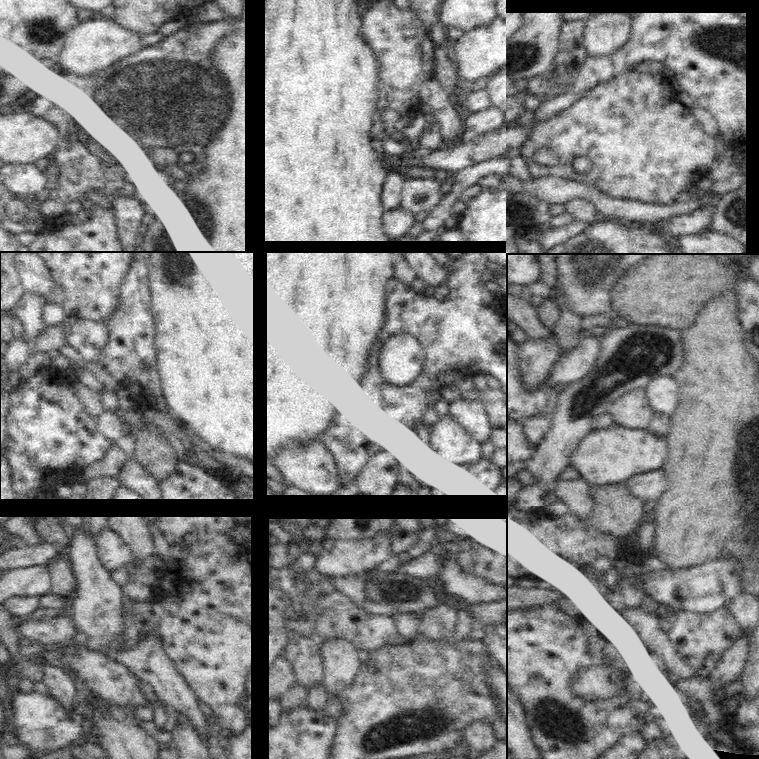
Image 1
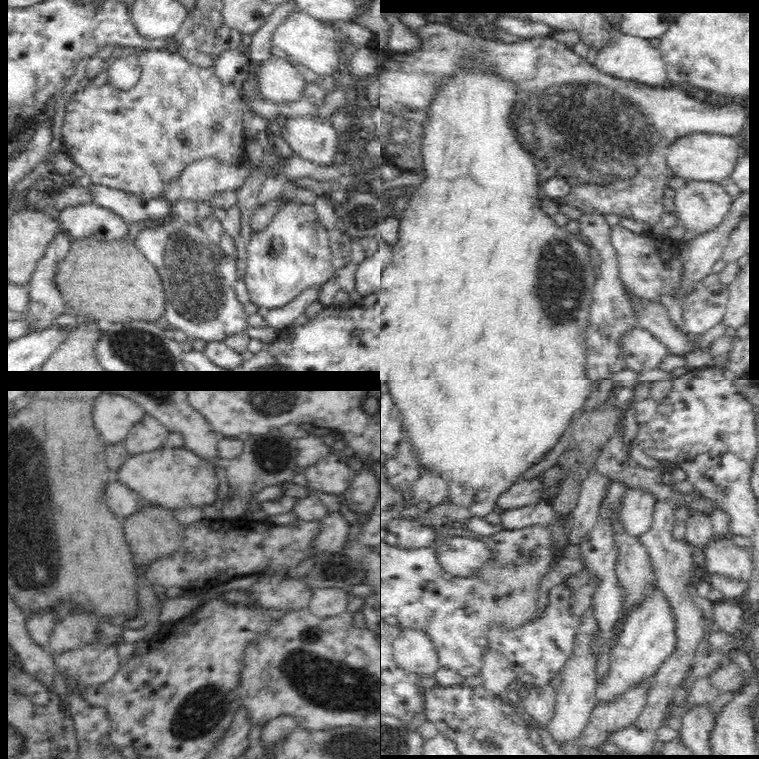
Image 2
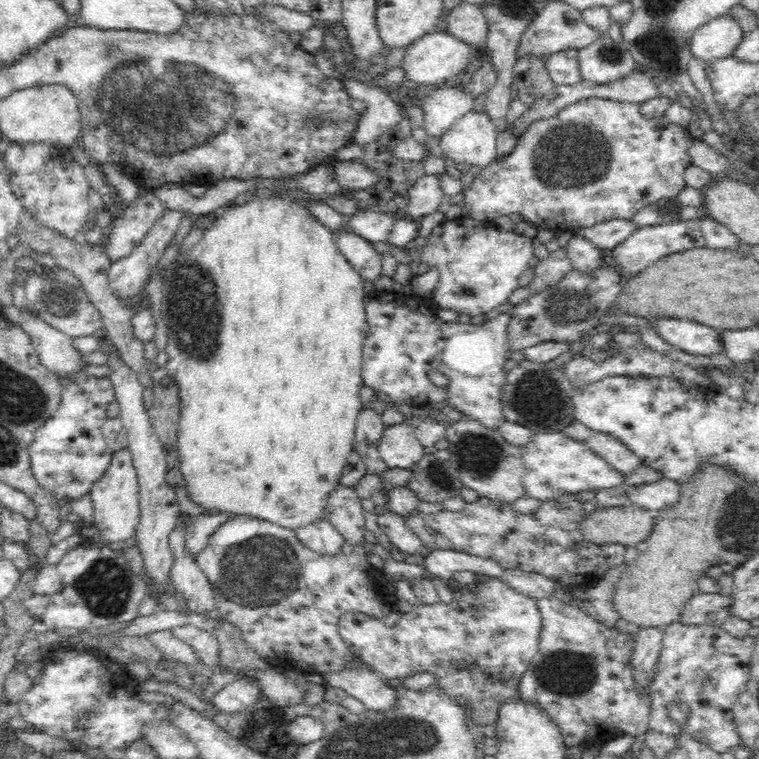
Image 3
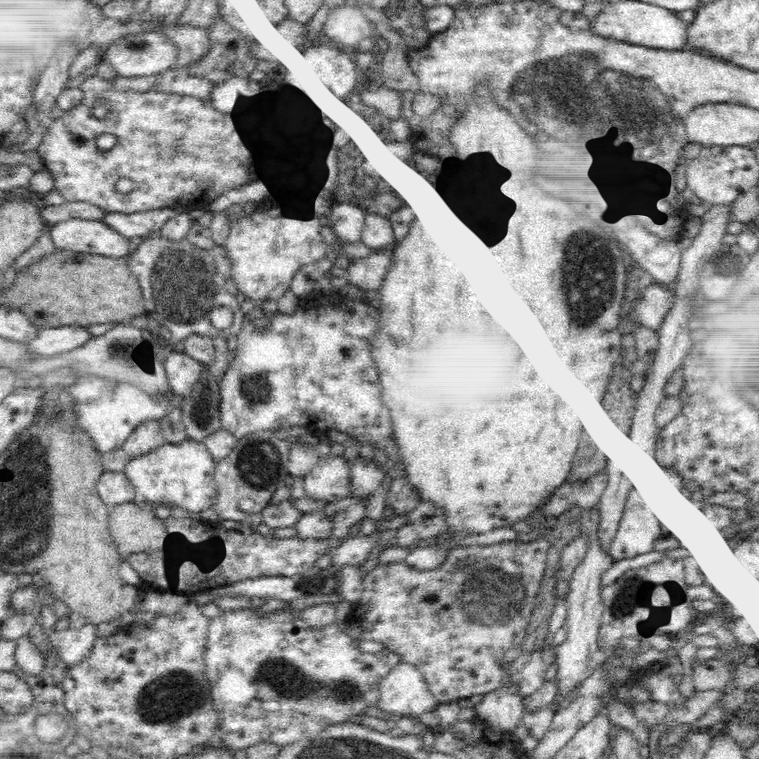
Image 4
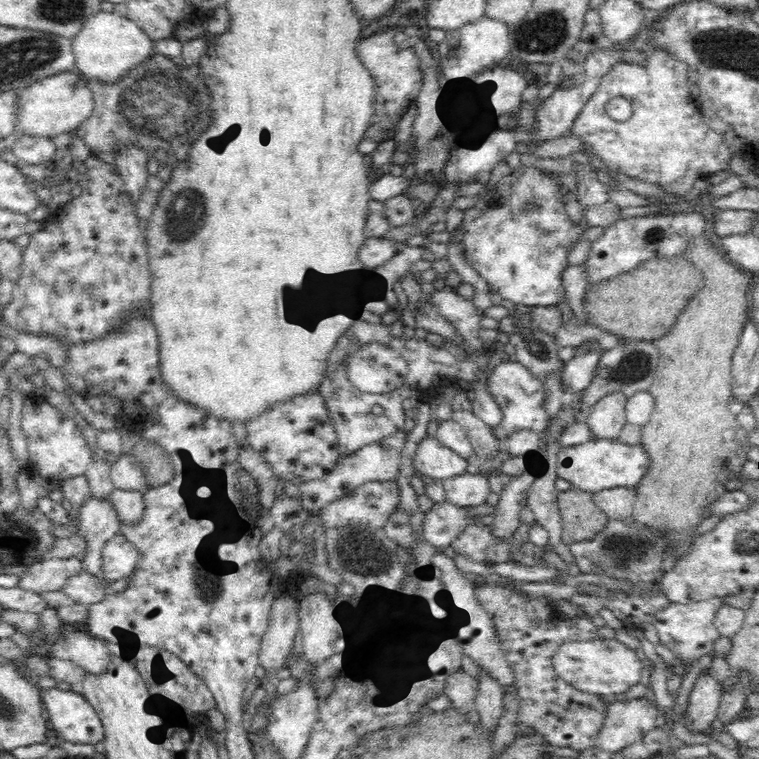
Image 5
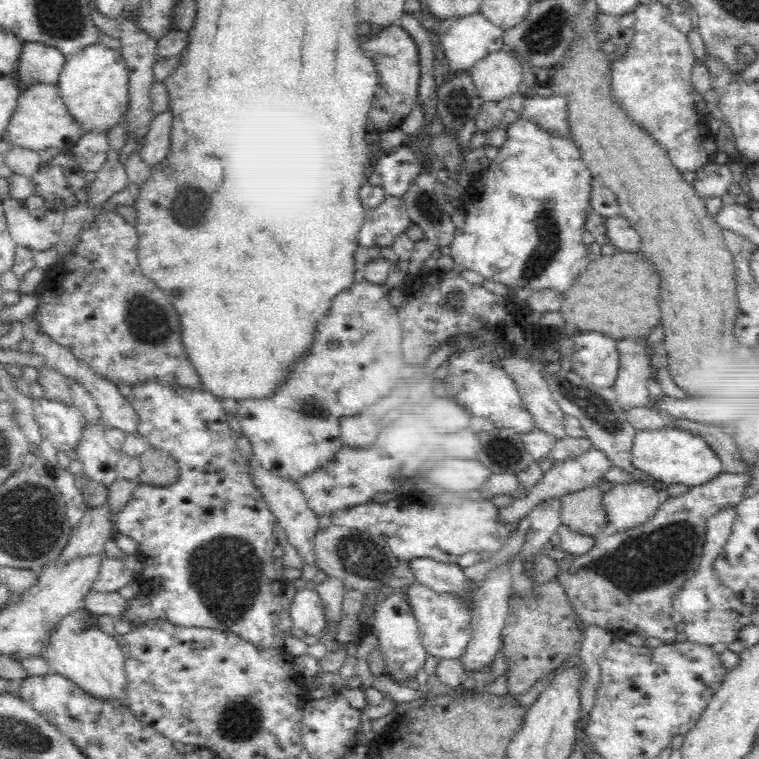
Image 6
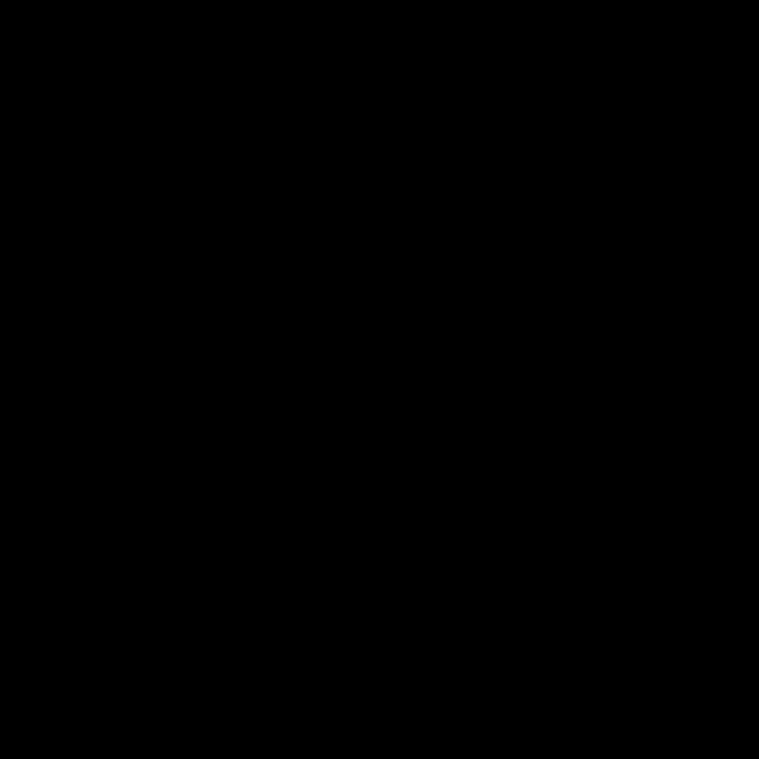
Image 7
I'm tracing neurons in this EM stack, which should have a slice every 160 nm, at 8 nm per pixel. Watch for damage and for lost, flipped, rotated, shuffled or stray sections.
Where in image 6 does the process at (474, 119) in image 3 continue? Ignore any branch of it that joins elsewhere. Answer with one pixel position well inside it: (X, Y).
(497, 76)

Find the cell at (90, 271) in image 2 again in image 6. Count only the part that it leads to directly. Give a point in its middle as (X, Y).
(598, 301)

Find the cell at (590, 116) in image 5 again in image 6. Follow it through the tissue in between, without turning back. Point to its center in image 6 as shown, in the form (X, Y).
(654, 79)

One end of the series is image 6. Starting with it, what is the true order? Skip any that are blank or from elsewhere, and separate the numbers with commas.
6, 5, 1, 2, 4, 3

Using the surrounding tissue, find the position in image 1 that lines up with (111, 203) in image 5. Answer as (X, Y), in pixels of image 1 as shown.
(99, 218)

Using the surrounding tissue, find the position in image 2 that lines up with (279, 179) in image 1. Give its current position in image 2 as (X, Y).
(498, 210)

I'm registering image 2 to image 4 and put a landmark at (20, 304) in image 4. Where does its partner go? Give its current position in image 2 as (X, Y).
(39, 291)

